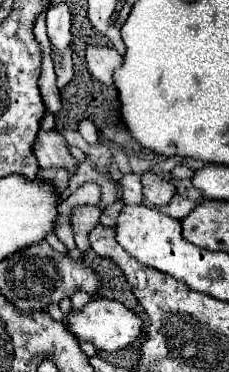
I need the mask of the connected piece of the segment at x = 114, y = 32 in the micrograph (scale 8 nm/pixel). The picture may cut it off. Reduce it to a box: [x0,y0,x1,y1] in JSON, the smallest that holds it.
[106,26,126,54]

